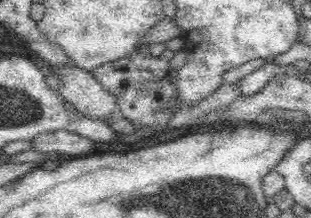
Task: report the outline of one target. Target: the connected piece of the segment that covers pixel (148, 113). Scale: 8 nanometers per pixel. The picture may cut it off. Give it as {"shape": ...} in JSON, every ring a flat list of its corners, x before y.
{"shape":[[134,47,123,58,102,64,91,70,93,76,115,98,117,110,127,120,144,127,153,127,155,134,169,132,166,128,169,119,181,108,178,88,174,80,178,77,178,69,170,65,171,58,162,54,153,56,149,52,143,54]]}

